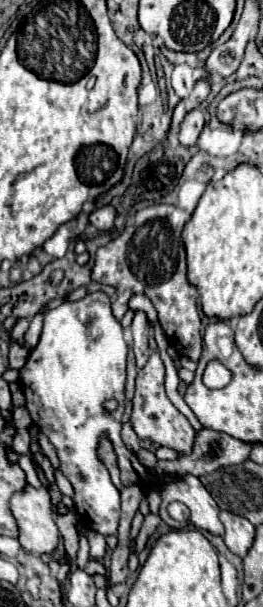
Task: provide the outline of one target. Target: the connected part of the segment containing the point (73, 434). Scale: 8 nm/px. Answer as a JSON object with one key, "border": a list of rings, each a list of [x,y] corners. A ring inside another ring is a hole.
{"border":[[[93,292],[83,300],[63,302],[45,314],[39,344],[29,352],[25,366],[19,370],[27,410],[59,454],[61,472],[75,490],[73,500],[81,524],[103,536],[117,534],[121,500],[109,470],[99,458],[101,438],[107,436],[113,444],[121,470],[121,484],[147,484],[151,480],[149,470],[121,440],[125,360],[127,344],[119,322],[111,314],[111,300],[105,292]],[[111,398],[117,400],[117,410],[107,410],[103,406]]]}

